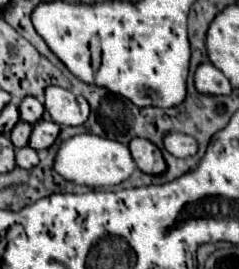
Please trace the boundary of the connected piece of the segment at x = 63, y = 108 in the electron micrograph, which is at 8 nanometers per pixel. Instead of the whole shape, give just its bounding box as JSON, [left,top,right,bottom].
[45,85,89,125]

